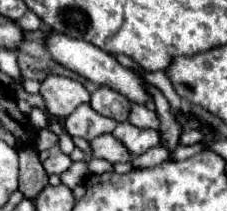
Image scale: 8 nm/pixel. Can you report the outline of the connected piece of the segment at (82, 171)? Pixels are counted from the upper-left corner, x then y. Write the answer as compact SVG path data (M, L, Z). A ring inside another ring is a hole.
M83 159L83 161L75 161L73 163L73 167L61 177L61 181L65 183L65 185L69 185L71 189L75 189L79 183L83 183L83 179L89 175L89 165L87 165L87 161Z

